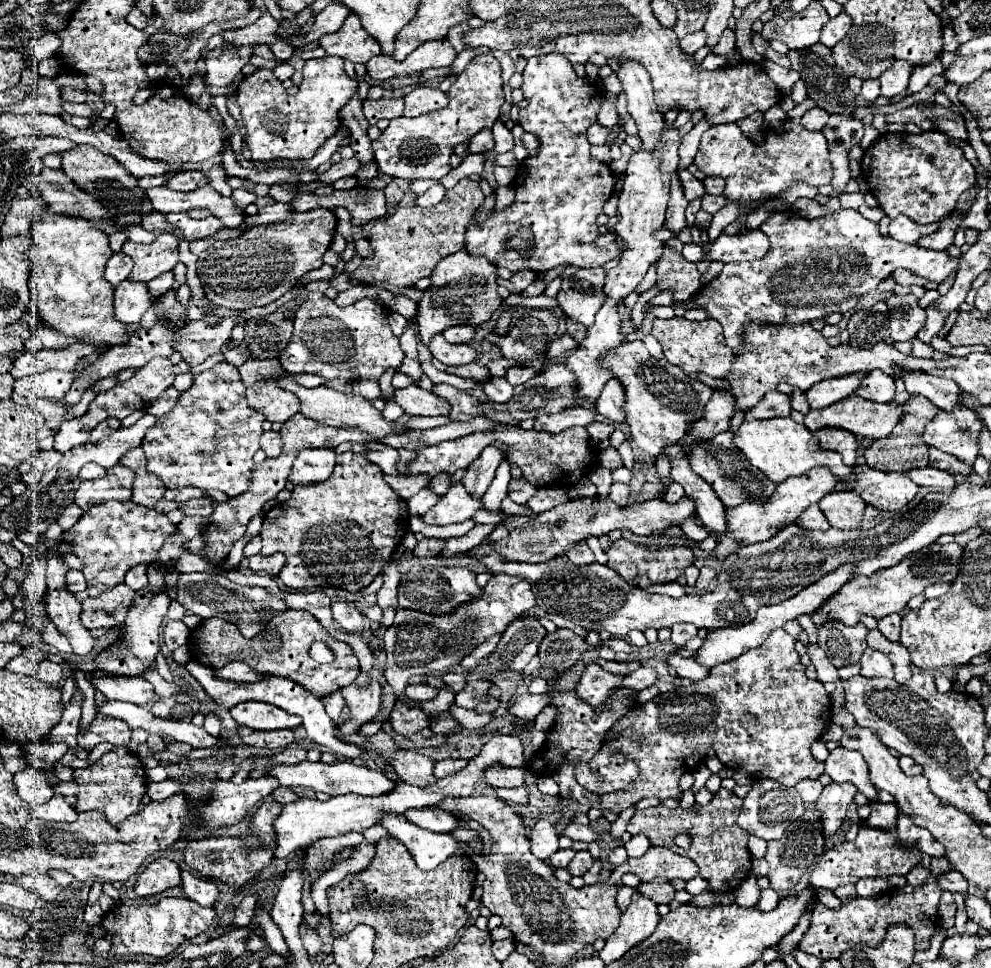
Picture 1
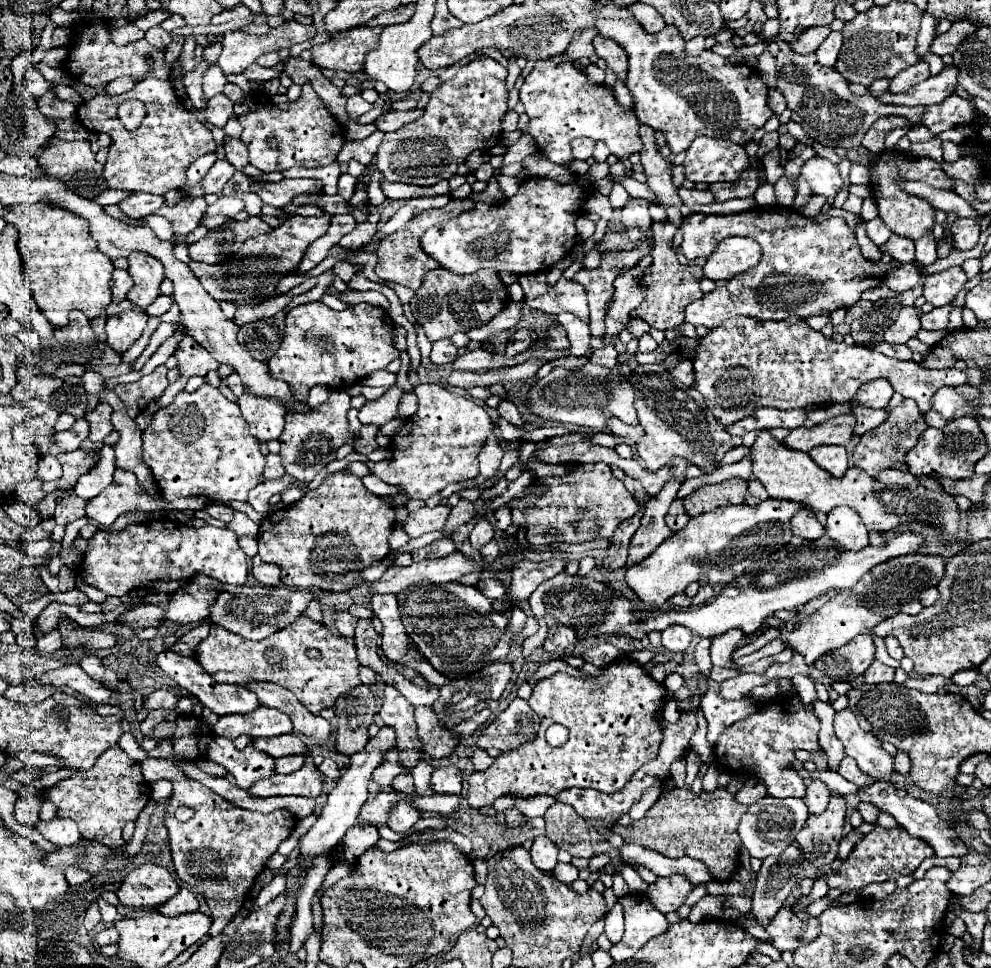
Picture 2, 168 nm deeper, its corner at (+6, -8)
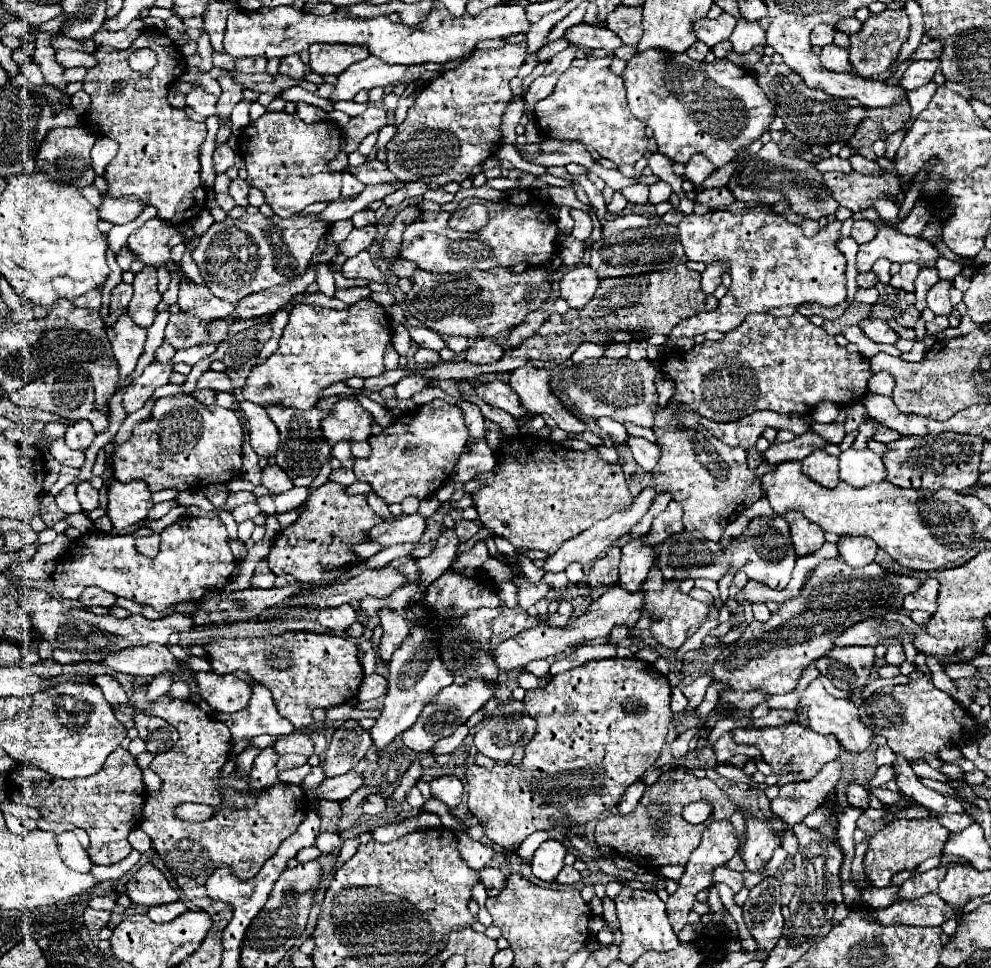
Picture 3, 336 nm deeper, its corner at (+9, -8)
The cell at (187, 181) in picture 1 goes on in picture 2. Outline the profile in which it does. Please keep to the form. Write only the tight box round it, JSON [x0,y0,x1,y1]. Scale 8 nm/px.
[202,159,234,193]

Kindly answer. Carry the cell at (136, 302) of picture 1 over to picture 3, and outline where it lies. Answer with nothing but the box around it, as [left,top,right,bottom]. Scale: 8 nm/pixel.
[107,313,145,385]

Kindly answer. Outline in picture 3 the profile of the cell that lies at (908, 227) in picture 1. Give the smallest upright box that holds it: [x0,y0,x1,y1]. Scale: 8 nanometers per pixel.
[851,219,877,243]

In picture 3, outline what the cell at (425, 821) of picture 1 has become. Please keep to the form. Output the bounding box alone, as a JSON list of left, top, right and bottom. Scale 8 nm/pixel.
[363,795,387,815]

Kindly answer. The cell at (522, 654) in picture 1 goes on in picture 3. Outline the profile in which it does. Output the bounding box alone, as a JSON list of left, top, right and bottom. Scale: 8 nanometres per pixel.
[403,679,497,753]

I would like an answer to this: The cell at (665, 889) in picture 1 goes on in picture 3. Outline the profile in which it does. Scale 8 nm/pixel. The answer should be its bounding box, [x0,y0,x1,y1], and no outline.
[665,821,741,931]

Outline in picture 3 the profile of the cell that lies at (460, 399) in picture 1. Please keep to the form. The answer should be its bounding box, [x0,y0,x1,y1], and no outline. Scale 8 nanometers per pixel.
[353,399,467,503]

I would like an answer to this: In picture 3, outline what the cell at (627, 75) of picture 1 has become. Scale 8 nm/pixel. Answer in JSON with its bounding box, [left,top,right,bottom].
[567,23,623,53]

